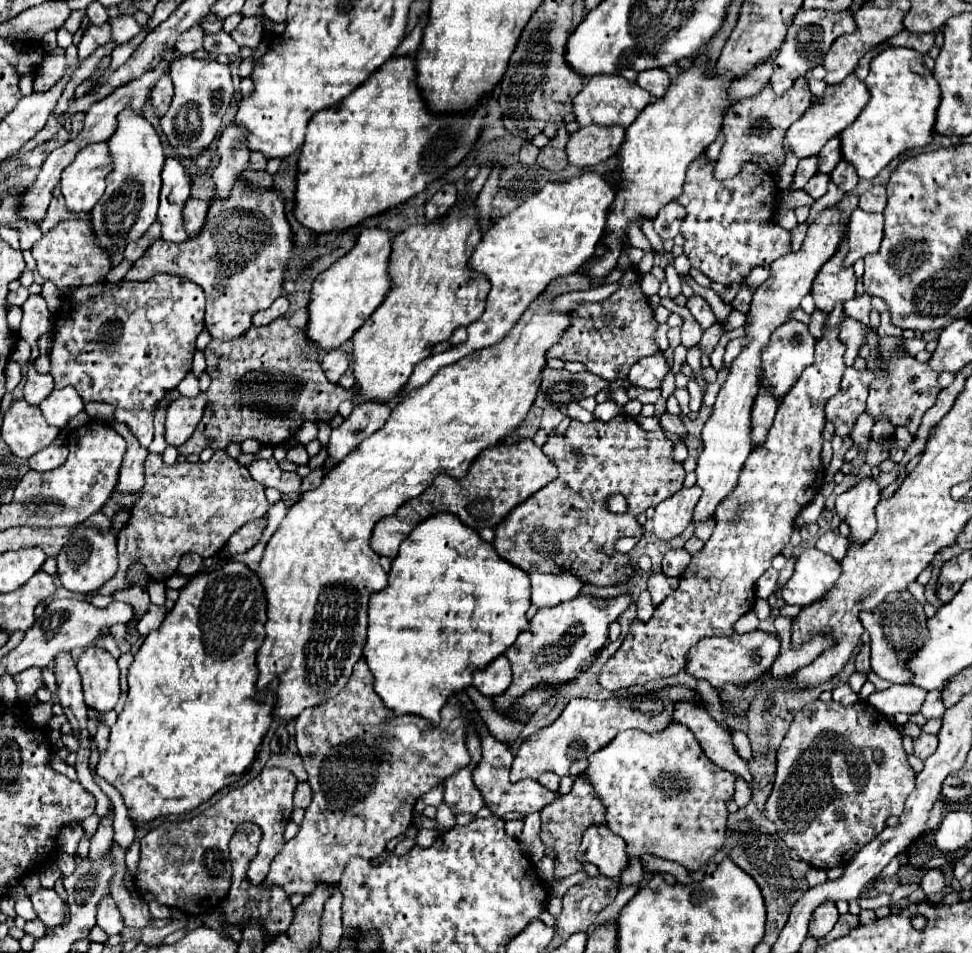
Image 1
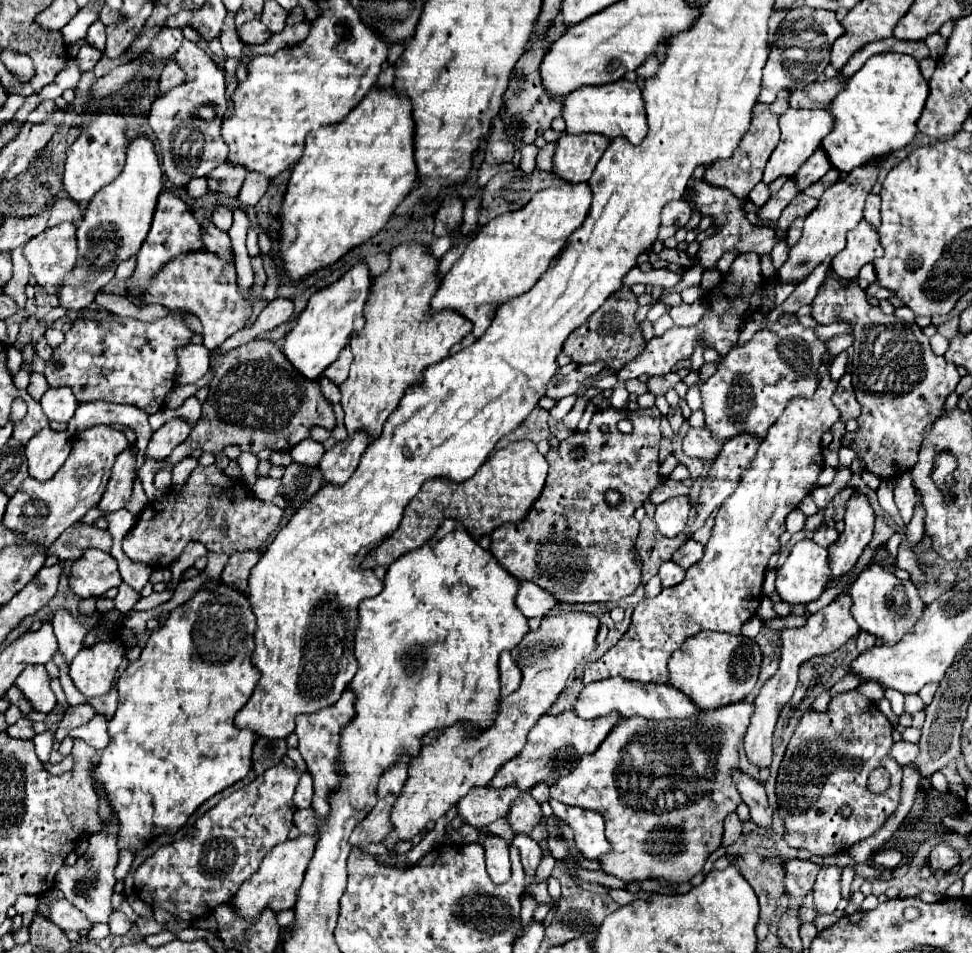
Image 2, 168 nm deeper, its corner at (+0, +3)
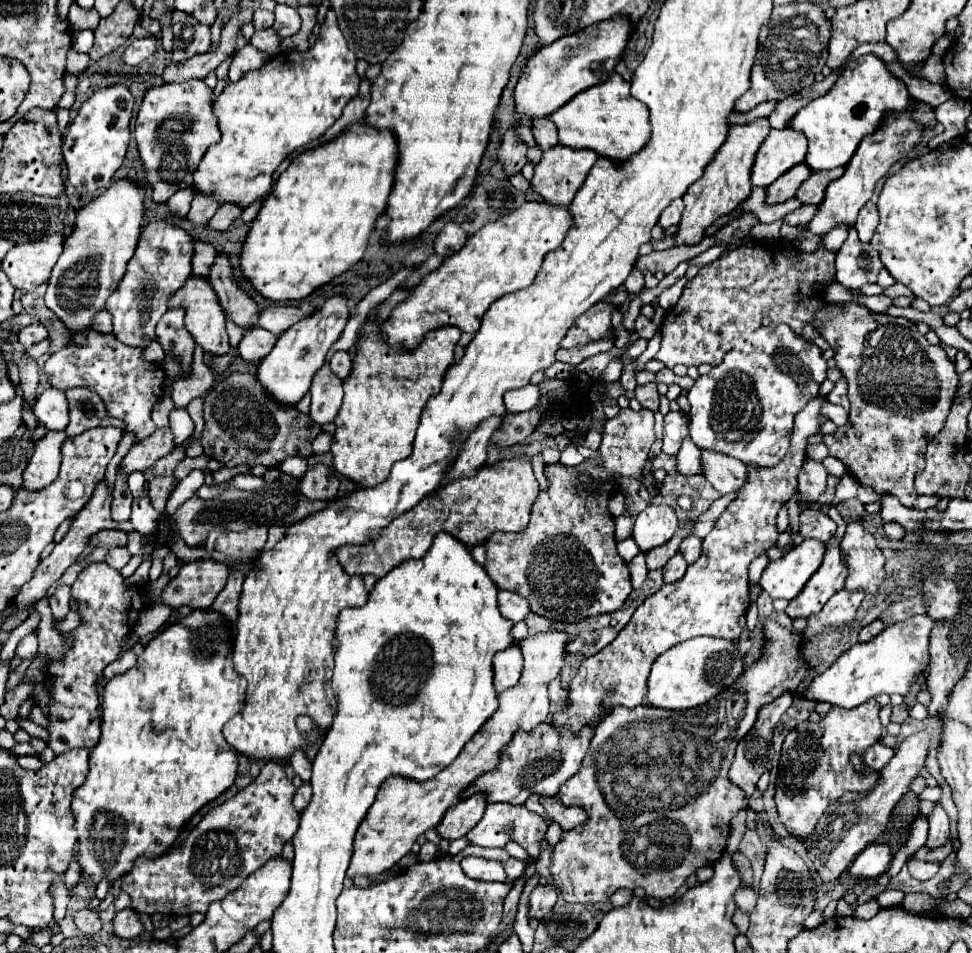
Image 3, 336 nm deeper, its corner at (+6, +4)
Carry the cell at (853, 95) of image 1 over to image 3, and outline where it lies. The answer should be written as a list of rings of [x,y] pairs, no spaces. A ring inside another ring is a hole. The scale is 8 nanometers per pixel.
[[[789,126],[771,130],[755,156],[751,170],[753,186],[769,186],[789,168],[803,162],[805,146],[805,136],[797,134],[797,130],[789,130]]]

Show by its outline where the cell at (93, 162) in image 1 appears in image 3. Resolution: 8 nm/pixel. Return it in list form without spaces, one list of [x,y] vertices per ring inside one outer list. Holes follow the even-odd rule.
[[[111,86],[97,90],[83,102],[75,120],[69,124],[63,140],[63,156],[67,164],[67,184],[75,192],[103,192],[115,172],[121,168],[129,138],[131,138],[131,110],[133,96],[127,86]]]

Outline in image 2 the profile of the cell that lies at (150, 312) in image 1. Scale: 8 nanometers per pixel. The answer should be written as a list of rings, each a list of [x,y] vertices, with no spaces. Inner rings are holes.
[[[171,313],[155,323],[141,323],[127,317],[115,317],[113,323],[75,319],[73,327],[65,333],[65,341],[53,349],[53,367],[45,369],[49,387],[71,387],[81,403],[111,401],[135,405],[147,415],[157,413],[177,381],[175,349],[187,345],[193,335],[181,321],[185,313]]]

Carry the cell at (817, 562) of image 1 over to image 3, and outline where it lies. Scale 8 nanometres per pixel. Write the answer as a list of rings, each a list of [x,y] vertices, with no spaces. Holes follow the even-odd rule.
[[[803,540],[799,546],[793,546],[781,560],[771,562],[763,576],[761,588],[771,598],[793,600],[803,590],[805,582],[821,566],[825,554],[825,544],[817,540]]]

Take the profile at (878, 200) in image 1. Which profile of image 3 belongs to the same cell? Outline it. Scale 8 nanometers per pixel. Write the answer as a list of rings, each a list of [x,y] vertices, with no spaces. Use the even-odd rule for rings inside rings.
[[[867,202],[861,212],[859,212],[859,218],[857,218],[857,232],[859,232],[859,240],[861,242],[869,242],[875,228],[877,228],[877,222],[879,222],[879,214],[877,214],[877,206],[873,202]]]

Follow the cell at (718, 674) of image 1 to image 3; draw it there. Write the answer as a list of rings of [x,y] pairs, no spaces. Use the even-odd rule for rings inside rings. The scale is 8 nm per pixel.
[[[697,636],[689,642],[683,642],[681,646],[673,646],[673,650],[661,654],[661,658],[653,662],[647,682],[647,700],[651,706],[665,710],[695,708],[733,686],[733,682],[737,682],[743,672],[745,664],[741,652],[737,650],[737,640]]]

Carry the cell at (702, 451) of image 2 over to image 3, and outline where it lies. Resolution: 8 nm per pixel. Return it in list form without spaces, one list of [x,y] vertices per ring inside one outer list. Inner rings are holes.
[[[701,450],[701,466],[703,476],[721,494],[737,492],[747,478],[745,464],[737,458],[729,458],[727,454],[717,454],[715,450]]]

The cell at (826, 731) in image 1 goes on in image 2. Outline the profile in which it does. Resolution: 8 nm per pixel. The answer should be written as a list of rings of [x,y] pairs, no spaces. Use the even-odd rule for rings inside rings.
[[[847,691],[835,695],[829,703],[827,713],[807,711],[799,721],[789,745],[787,753],[781,761],[781,769],[777,775],[777,801],[779,801],[779,817],[785,823],[785,841],[795,849],[807,849],[813,855],[837,855],[853,847],[855,843],[877,833],[889,815],[895,813],[899,805],[901,793],[901,767],[887,755],[891,749],[893,725],[879,711],[877,703],[861,695],[859,691]],[[875,767],[885,767],[891,775],[891,785],[885,793],[875,795],[867,789],[867,777]],[[851,807],[851,817],[843,817],[841,809]]]

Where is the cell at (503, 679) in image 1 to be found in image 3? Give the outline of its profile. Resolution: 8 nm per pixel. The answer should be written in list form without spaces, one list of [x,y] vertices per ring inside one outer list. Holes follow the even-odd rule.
[[[509,646],[501,650],[493,658],[493,672],[495,672],[495,688],[503,692],[519,682],[519,674],[523,668],[523,656],[519,646]]]

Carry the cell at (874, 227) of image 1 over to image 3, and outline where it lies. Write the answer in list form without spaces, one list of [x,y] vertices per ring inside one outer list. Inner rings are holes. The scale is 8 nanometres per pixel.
[[[851,228],[847,240],[835,254],[837,282],[849,290],[859,290],[867,282],[875,282],[879,270],[883,268],[879,254],[871,248],[871,244],[861,242],[857,238],[857,230]]]

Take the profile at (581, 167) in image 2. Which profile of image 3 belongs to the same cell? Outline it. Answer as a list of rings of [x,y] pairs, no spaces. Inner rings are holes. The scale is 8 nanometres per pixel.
[[[561,144],[547,148],[541,156],[541,162],[535,166],[535,176],[531,180],[531,186],[537,194],[543,196],[545,202],[551,202],[557,206],[569,206],[597,158],[599,154],[595,154],[595,150],[569,150],[567,146],[561,146]]]

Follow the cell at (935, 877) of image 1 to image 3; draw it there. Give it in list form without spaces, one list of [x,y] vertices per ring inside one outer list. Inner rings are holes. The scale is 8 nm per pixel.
[[[937,804],[935,810],[927,818],[929,818],[929,836],[925,846],[929,850],[937,850],[949,842],[949,816],[941,808],[941,804]]]

